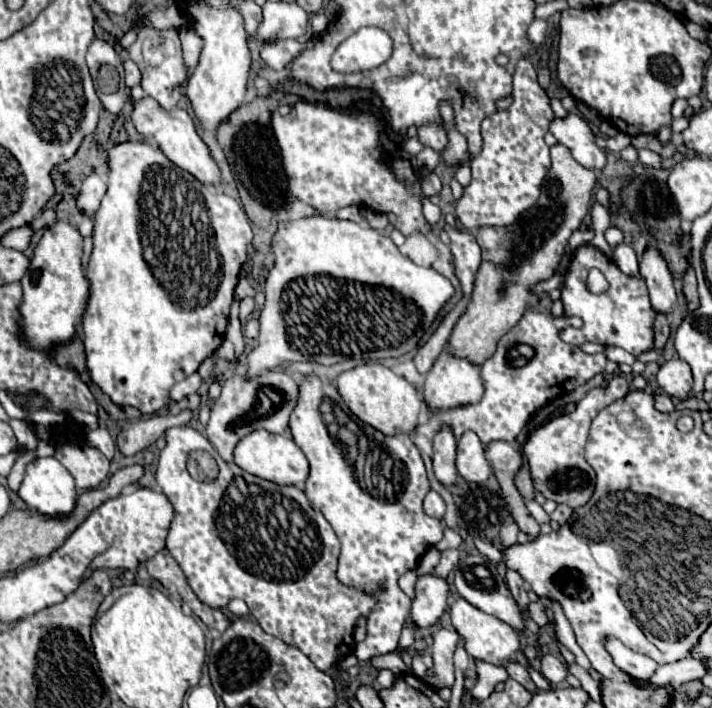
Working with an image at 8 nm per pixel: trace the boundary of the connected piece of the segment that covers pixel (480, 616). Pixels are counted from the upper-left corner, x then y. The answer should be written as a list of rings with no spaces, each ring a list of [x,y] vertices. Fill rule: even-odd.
[[[457,597],[457,601],[451,605],[449,613],[451,613],[453,627],[465,639],[465,647],[467,647],[467,653],[471,657],[489,661],[493,665],[503,665],[507,659],[513,657],[515,651],[519,651],[519,647],[521,647],[519,633],[515,629],[511,629],[511,625],[507,625],[505,621],[499,621],[497,617],[483,613],[481,609],[477,609],[469,601],[465,601],[463,597]]]

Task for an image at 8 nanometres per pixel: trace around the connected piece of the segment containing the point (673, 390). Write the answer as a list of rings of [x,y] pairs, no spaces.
[[[669,359],[661,365],[657,373],[657,383],[661,391],[665,391],[667,395],[677,399],[687,399],[693,387],[691,367],[681,359]]]

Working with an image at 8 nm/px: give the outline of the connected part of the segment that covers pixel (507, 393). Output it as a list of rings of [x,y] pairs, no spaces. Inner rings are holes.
[[[527,309],[521,321],[499,339],[495,353],[483,363],[483,399],[475,405],[461,405],[459,409],[439,411],[439,415],[427,417],[427,421],[417,427],[417,433],[423,433],[431,439],[433,433],[441,427],[441,423],[451,423],[457,437],[461,437],[465,431],[475,431],[483,445],[499,439],[513,441],[525,427],[527,419],[549,399],[571,393],[573,389],[593,379],[597,373],[603,373],[605,369],[607,359],[603,353],[587,355],[579,347],[561,341],[559,331],[565,325],[569,325],[567,317],[555,319],[535,309]],[[519,345],[531,347],[533,357],[529,359],[527,355],[523,355],[519,351]]]

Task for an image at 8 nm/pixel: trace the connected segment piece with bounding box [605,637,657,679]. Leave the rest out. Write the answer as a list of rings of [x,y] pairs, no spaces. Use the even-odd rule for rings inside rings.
[[[605,637],[605,647],[607,647],[609,655],[613,657],[613,663],[619,669],[623,669],[625,673],[629,673],[631,677],[649,679],[653,675],[653,671],[657,669],[657,663],[653,659],[627,649],[617,637]]]

